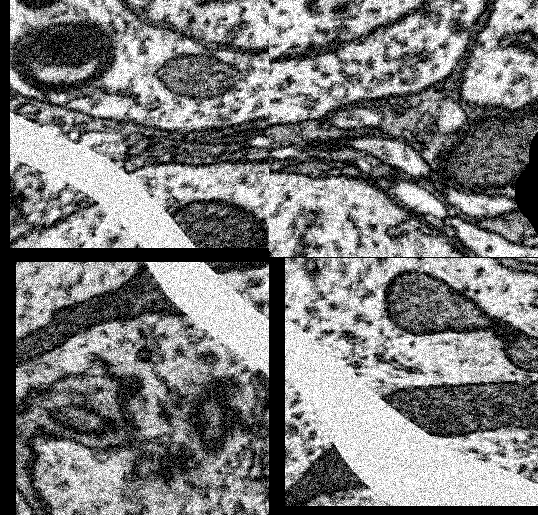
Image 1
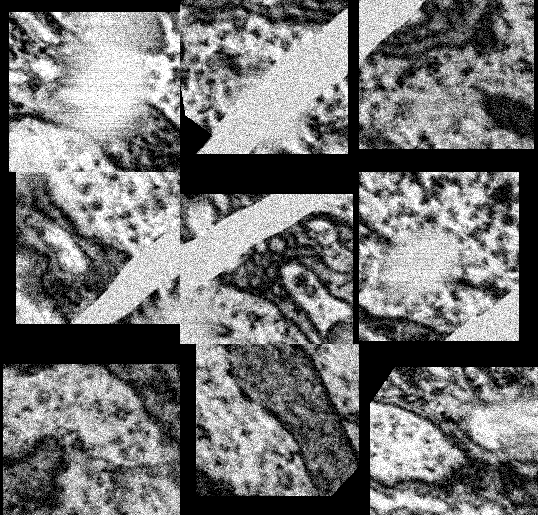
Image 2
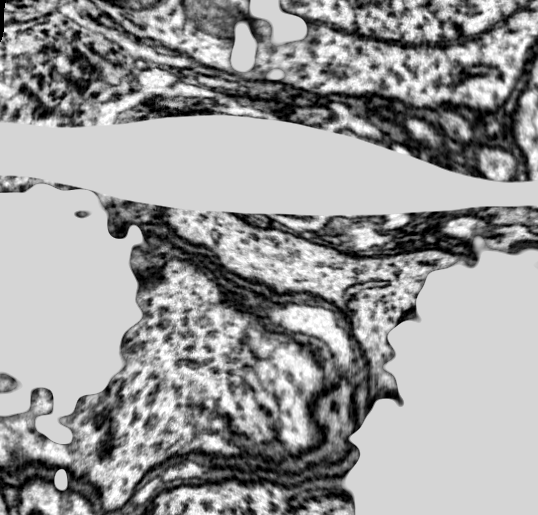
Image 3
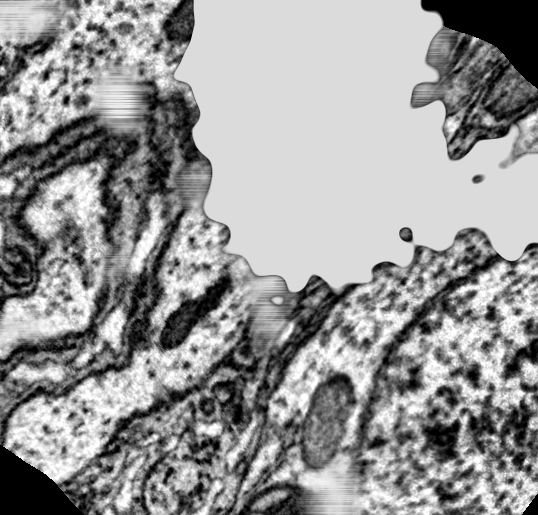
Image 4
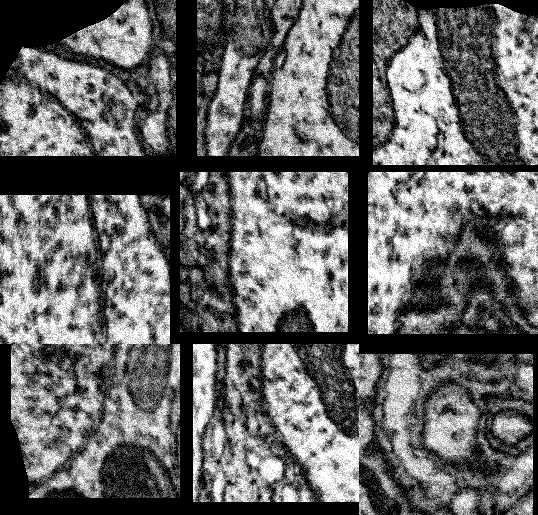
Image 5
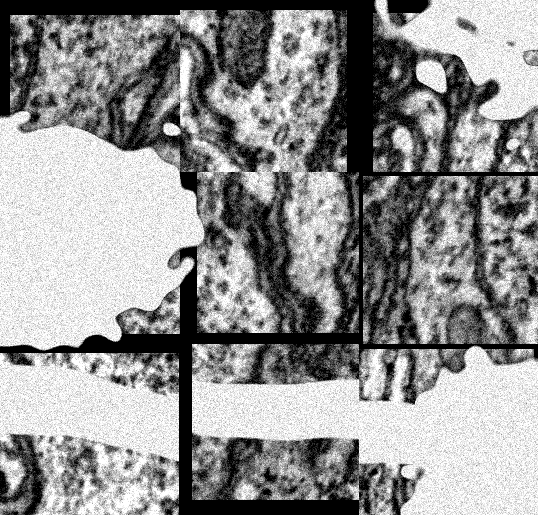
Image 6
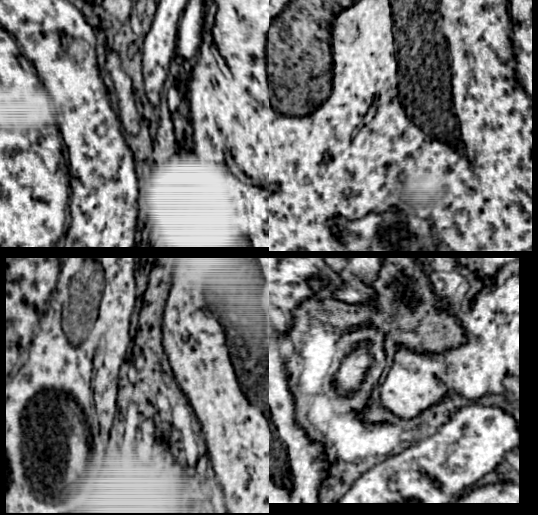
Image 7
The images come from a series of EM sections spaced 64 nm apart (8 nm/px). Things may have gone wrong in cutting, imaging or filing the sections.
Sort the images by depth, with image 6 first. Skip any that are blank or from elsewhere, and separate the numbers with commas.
6, 3, 2, 4, 5, 7, 1

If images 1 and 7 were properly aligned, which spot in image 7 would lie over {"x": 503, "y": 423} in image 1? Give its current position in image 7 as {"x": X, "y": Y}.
{"x": 435, "y": 6}

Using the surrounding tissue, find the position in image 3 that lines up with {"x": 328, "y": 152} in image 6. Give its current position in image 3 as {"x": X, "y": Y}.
{"x": 370, "y": 253}

